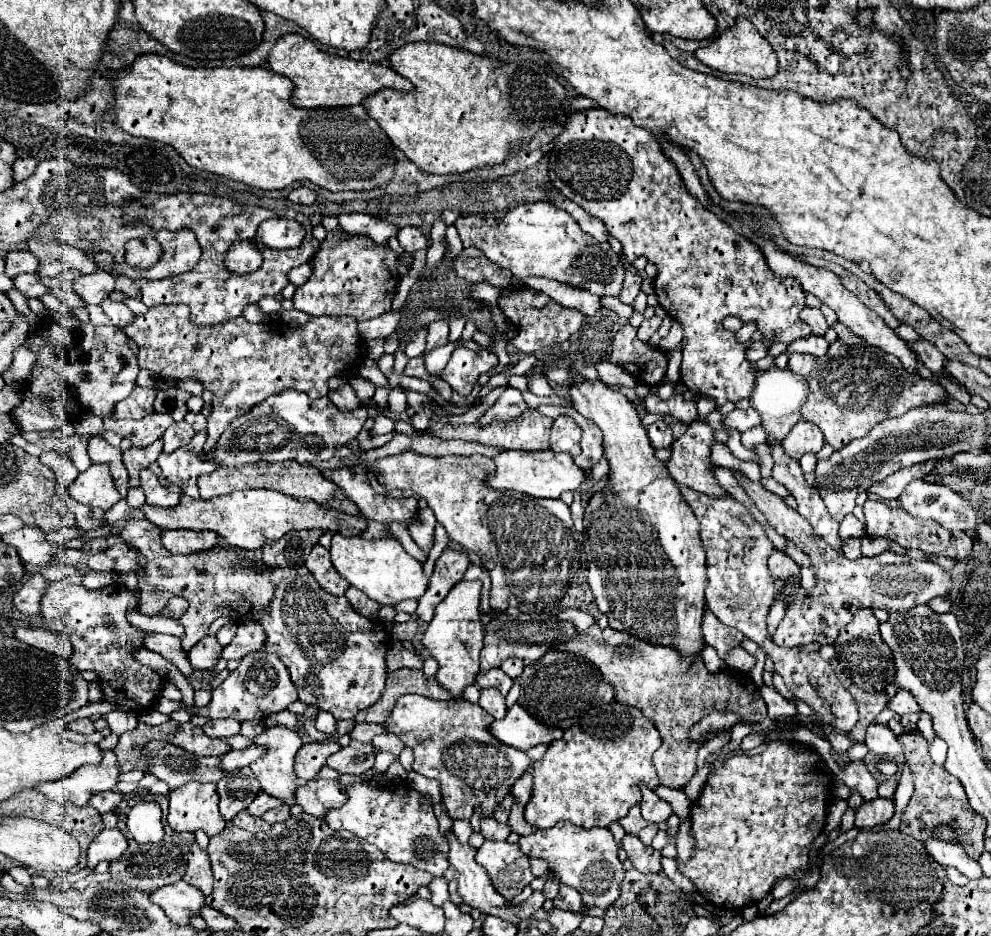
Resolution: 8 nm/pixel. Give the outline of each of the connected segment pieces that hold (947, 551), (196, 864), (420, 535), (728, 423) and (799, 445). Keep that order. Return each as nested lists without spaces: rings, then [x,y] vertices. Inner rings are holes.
[[[866,501],[864,505],[864,515],[866,515],[866,535],[868,537],[882,537],[896,541],[902,547],[914,547],[924,553],[932,555],[944,555],[954,561],[962,561],[972,553],[972,537],[968,537],[964,531],[948,531],[940,527],[938,523],[932,523],[928,519],[914,519],[910,515],[904,515],[900,509],[890,509],[880,501]]]
[[[196,843],[188,851],[188,869],[184,881],[200,889],[204,895],[212,893],[212,869],[208,863],[208,855]]]
[[[426,507],[426,509],[420,509],[420,519],[424,519],[424,523],[412,527],[410,535],[428,553],[432,549],[432,543],[434,543],[434,523],[436,523],[436,517],[434,517],[432,509]]]
[[[748,407],[746,411],[742,409],[734,409],[730,411],[726,417],[722,417],[722,423],[724,423],[724,429],[736,429],[740,433],[760,425],[760,417],[756,415],[756,411],[752,411],[752,407]]]
[[[800,421],[782,441],[784,451],[796,461],[804,453],[818,453],[822,445],[824,445],[824,435],[820,435],[820,429],[808,421]]]

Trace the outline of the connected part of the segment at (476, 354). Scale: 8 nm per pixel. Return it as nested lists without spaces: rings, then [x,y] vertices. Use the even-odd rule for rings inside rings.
[[[456,349],[440,373],[440,377],[460,395],[468,397],[470,391],[474,389],[478,377],[482,373],[490,373],[498,365],[496,353],[488,349],[478,349],[478,351],[468,351],[468,349]]]

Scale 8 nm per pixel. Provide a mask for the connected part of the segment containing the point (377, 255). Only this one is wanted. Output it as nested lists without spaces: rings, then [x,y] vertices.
[[[330,231],[312,257],[312,275],[294,293],[294,309],[308,315],[350,315],[356,321],[380,317],[390,311],[400,275],[396,271],[398,255],[388,247],[374,243],[368,235],[350,235]]]

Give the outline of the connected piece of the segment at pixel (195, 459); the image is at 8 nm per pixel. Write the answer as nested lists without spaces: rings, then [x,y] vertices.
[[[207,431],[198,433],[190,445],[182,447],[180,451],[174,451],[172,455],[162,453],[160,459],[156,461],[166,479],[178,487],[182,487],[182,493],[192,497],[192,499],[200,499],[198,495],[198,487],[196,487],[196,479],[202,473],[212,473],[216,471],[220,465],[214,461],[206,461],[202,459],[202,445],[204,439],[207,439]]]

